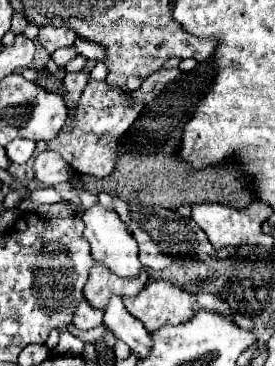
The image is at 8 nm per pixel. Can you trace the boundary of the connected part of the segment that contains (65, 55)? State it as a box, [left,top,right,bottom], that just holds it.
[51,48,77,68]

